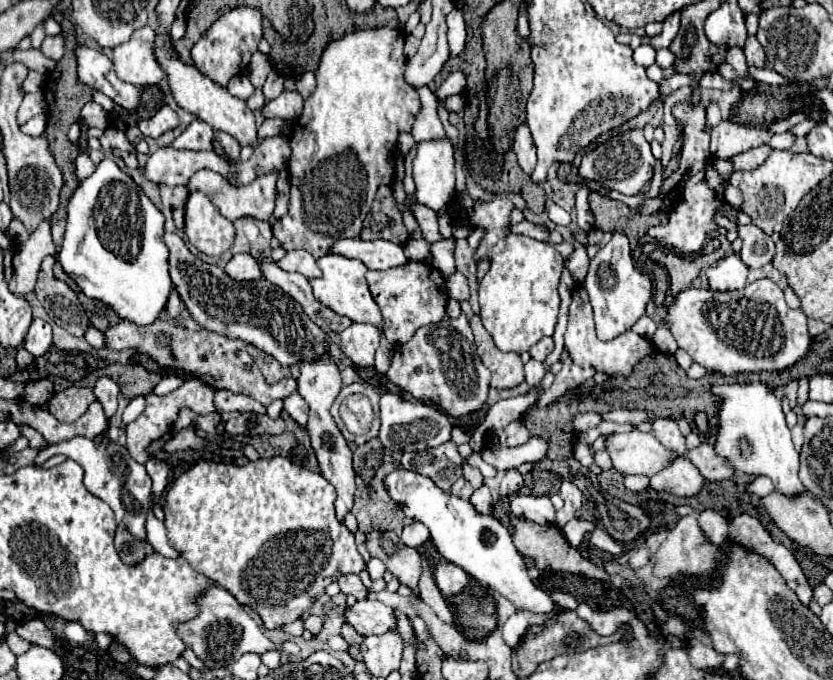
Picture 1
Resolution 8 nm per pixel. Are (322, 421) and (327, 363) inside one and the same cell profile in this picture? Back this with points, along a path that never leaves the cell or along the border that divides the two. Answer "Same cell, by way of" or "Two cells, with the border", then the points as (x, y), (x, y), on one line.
Same cell, by way of (320, 393)

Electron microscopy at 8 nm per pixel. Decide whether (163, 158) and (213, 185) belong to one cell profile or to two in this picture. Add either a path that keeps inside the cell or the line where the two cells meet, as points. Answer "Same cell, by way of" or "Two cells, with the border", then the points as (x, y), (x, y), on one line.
Two cells, with the border (187, 187), (189, 180), (199, 170), (209, 169), (218, 172), (219, 174), (222, 174)

